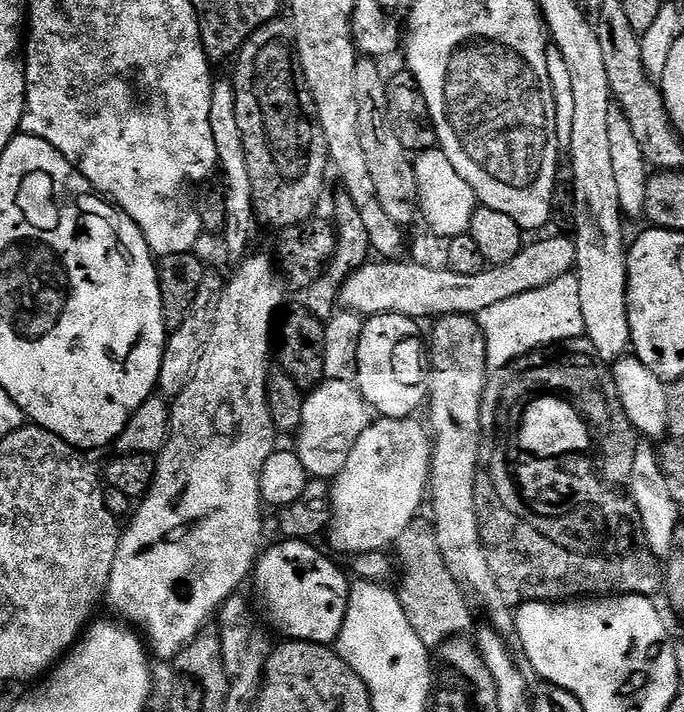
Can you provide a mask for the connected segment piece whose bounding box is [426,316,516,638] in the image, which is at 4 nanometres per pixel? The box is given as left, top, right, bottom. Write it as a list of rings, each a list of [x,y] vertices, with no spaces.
[[[441,316],[432,328],[430,340],[430,371],[426,376],[428,394],[426,397],[427,423],[434,435],[432,446],[432,471],[430,473],[430,508],[432,504],[431,523],[436,529],[438,546],[450,574],[473,597],[477,596],[488,607],[491,627],[501,636],[508,638],[516,631],[516,617],[513,609],[500,596],[490,562],[486,558],[484,544],[480,541],[480,513],[476,510],[476,471],[480,468],[480,439],[482,438],[482,398],[488,385],[490,369],[486,354],[486,338],[480,329],[476,316]]]

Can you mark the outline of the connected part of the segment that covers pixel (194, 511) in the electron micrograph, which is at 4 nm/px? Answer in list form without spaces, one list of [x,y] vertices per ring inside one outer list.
[[[260,252],[257,256],[248,254],[235,265],[236,273],[232,277],[227,277],[221,300],[218,302],[216,316],[213,318],[213,332],[210,334],[209,341],[201,352],[200,360],[193,370],[193,376],[189,384],[182,390],[180,396],[176,397],[170,408],[170,428],[171,432],[168,441],[158,453],[156,461],[156,477],[152,479],[152,486],[147,496],[139,501],[140,509],[136,512],[136,517],[129,522],[120,534],[120,545],[118,554],[114,558],[114,566],[110,570],[110,582],[106,593],[106,604],[113,608],[115,615],[121,621],[135,626],[142,633],[151,655],[157,661],[175,661],[176,656],[183,650],[191,640],[196,639],[201,632],[205,631],[208,619],[215,617],[220,611],[221,604],[230,599],[237,591],[236,588],[244,579],[255,569],[258,553],[261,551],[260,531],[263,530],[262,510],[264,503],[261,498],[261,474],[262,466],[266,458],[270,458],[274,449],[277,447],[276,436],[278,429],[276,423],[272,421],[270,406],[266,402],[266,386],[268,385],[268,374],[270,371],[270,337],[274,332],[274,321],[281,311],[280,303],[284,300],[286,285],[274,263],[273,257]]]

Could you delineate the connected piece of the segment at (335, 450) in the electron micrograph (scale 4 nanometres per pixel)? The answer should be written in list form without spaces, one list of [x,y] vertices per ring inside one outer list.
[[[325,379],[304,398],[302,422],[295,437],[294,451],[312,478],[335,478],[346,466],[354,442],[374,419],[373,409],[355,383]]]

